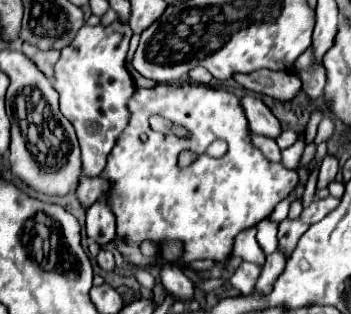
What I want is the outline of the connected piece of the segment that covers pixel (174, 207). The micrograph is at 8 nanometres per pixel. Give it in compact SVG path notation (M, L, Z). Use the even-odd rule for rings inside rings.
M160 83L152 89L136 89L132 95L132 117L128 123L128 129L118 137L110 157L108 165L102 173L102 177L112 179L114 187L106 195L108 203L112 205L112 211L118 219L118 233L122 237L116 247L122 255L128 257L130 265L134 267L148 267L156 261L162 261L162 257L142 257L138 251L138 245L144 239L156 241L162 245L164 241L178 239L184 243L182 261L190 263L196 259L210 259L210 261L224 261L232 253L234 237L258 225L262 219L268 219L274 211L274 207L288 197L288 193L298 185L298 173L294 169L286 169L280 163L268 161L250 141L248 141L248 121L244 117L244 111L240 109L240 99L224 89L210 89L204 85L194 83ZM150 115L162 115L166 119L172 119L176 125L182 125L190 131L190 139L174 137L174 135L162 135L148 127ZM146 133L146 141L140 137ZM212 139L224 139L228 143L228 151L214 159L206 153ZM182 151L196 153L196 161L190 163L190 167L178 167L178 155Z

